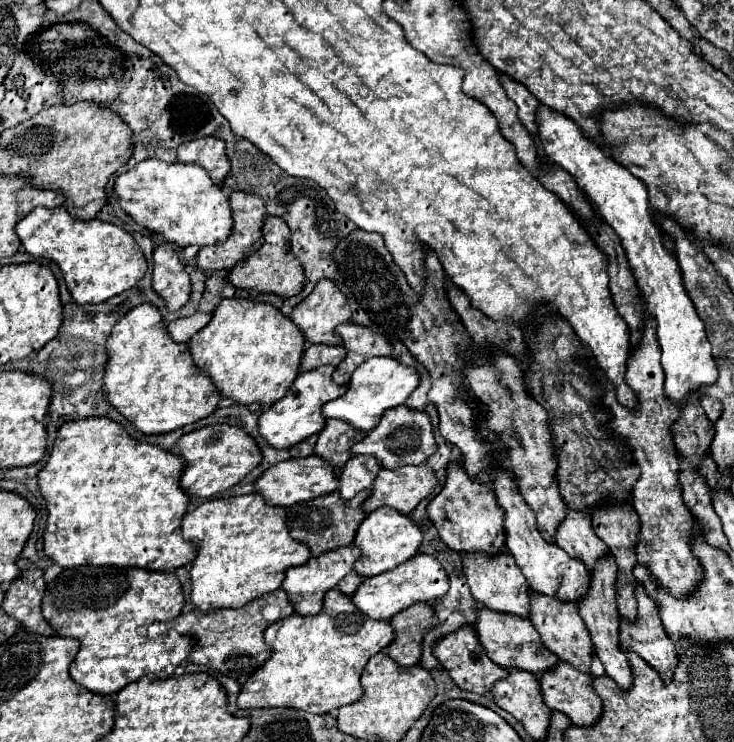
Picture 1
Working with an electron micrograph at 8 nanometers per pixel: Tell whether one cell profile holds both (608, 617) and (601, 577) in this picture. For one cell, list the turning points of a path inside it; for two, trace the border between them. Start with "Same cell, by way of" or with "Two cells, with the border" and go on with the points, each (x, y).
Same cell, by way of (599, 615), (597, 586)

